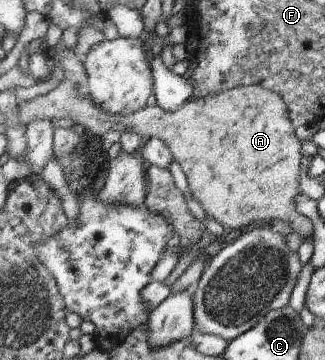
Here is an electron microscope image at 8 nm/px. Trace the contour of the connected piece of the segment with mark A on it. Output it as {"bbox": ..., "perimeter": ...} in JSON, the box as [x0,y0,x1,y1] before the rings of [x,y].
{"bbox":[19,28,308,236],"perimeter":[[[77,28],[63,31],[62,49],[55,52],[57,61],[64,71],[64,77],[54,89],[45,89],[34,100],[19,103],[21,122],[26,125],[36,120],[71,120],[86,128],[86,137],[102,136],[107,130],[120,133],[137,134],[151,140],[163,142],[171,152],[173,159],[181,166],[182,172],[190,185],[194,199],[202,203],[209,219],[215,219],[222,225],[228,236],[238,234],[242,227],[258,221],[269,221],[270,224],[284,221],[284,209],[296,206],[296,197],[302,197],[300,175],[308,165],[306,145],[296,136],[297,126],[290,118],[288,103],[276,91],[266,89],[265,85],[251,84],[237,86],[232,90],[213,95],[194,98],[186,101],[174,112],[163,111],[153,102],[141,111],[120,116],[112,115],[94,106],[91,101],[87,76],[83,67],[82,56],[76,54],[78,47]]]}

